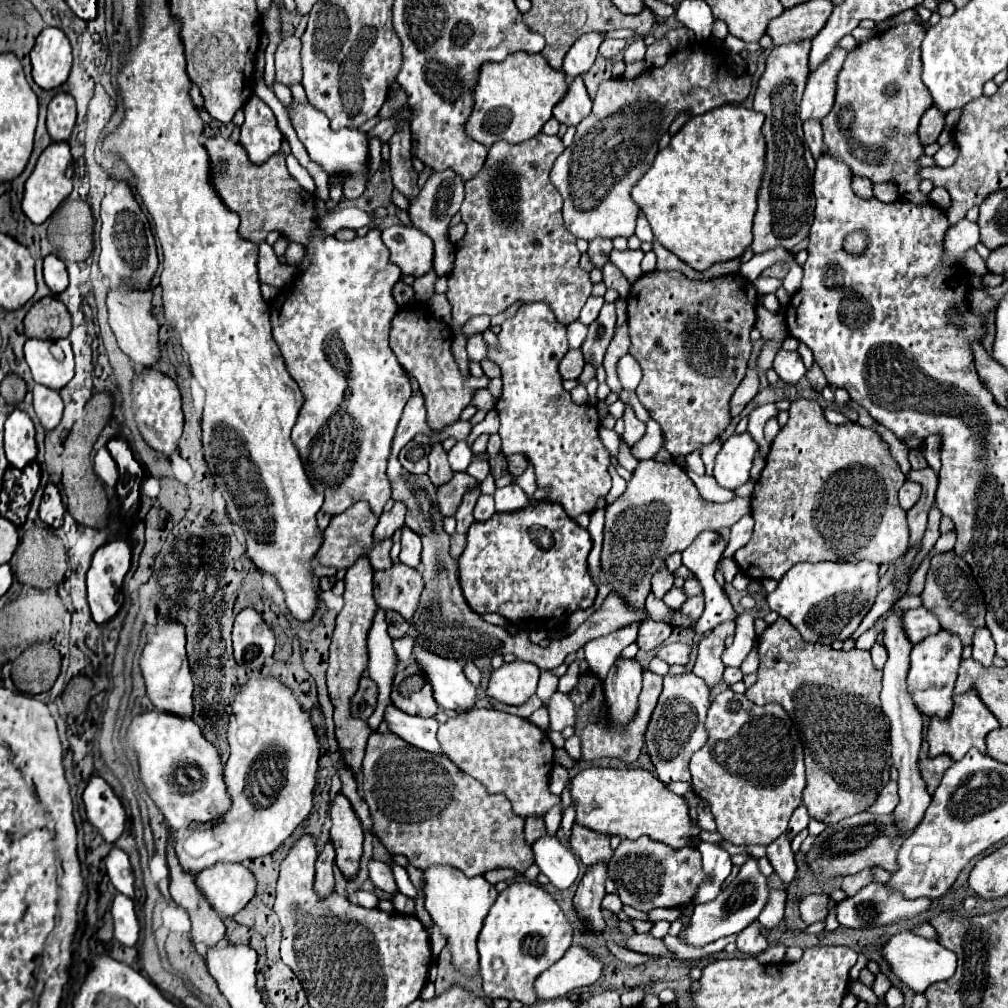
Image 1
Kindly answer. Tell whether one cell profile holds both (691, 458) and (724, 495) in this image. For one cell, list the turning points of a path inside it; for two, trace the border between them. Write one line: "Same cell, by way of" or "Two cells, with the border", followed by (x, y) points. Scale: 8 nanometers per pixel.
Two cells, with the border (685, 456), (685, 460), (688, 464), (688, 467), (694, 473), (696, 473), (696, 475), (704, 476), (705, 473)

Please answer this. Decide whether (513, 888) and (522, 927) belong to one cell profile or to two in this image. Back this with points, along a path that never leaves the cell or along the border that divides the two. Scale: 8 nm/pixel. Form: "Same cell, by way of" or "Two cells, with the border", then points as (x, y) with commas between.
Same cell, by way of (517, 908)

